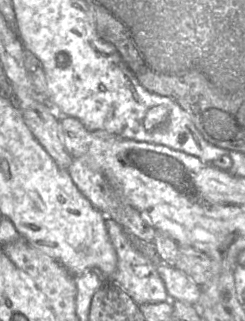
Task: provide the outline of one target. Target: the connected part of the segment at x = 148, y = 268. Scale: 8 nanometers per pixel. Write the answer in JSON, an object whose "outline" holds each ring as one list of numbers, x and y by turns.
{"outline":[[106,220,108,235,117,254,117,267,107,280,127,293,139,305,171,301,165,284,160,277,155,264,141,253,123,227,111,220]]}

